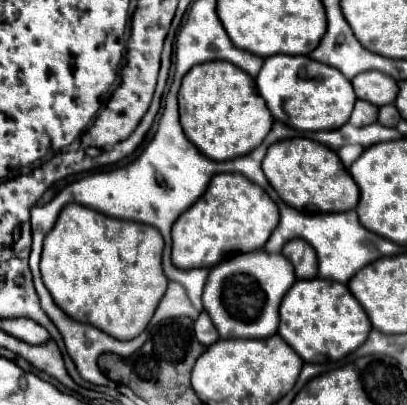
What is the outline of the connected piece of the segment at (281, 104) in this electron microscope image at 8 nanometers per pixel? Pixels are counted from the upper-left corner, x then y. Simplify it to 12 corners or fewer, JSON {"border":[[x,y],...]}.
{"border":[[264,59],[256,85],[272,117],[300,131],[348,123],[356,101],[336,67]]}

